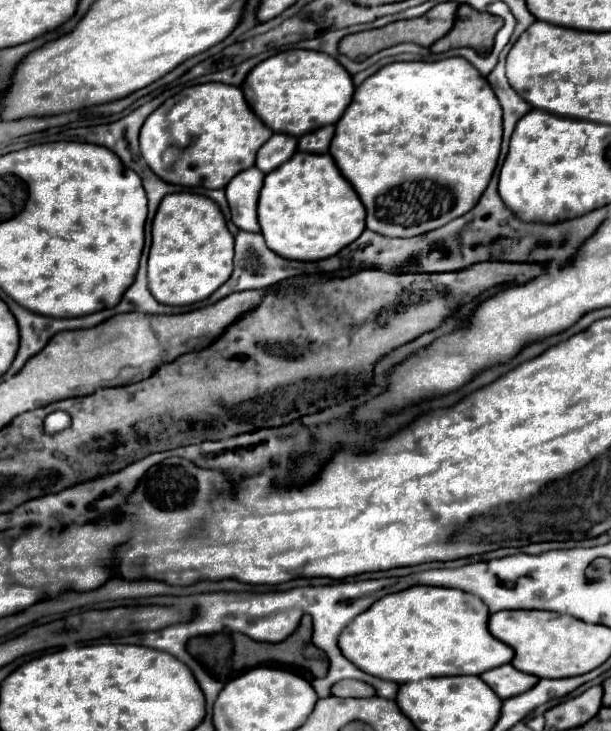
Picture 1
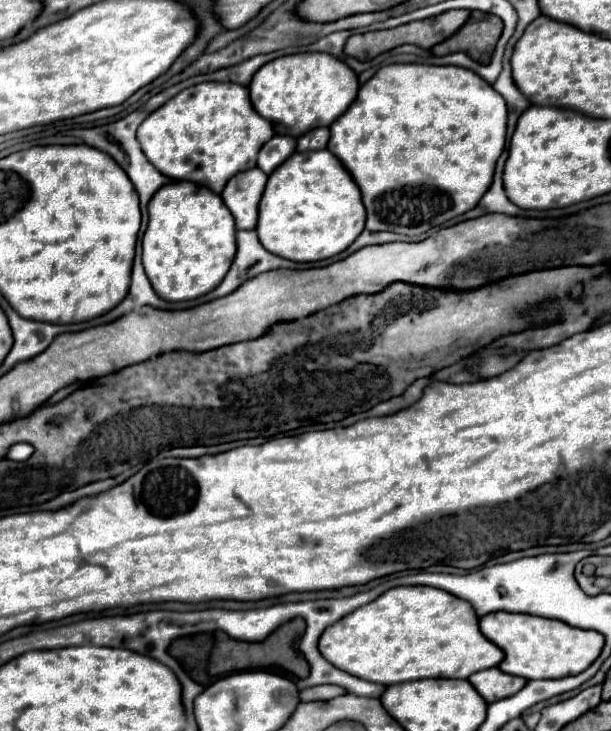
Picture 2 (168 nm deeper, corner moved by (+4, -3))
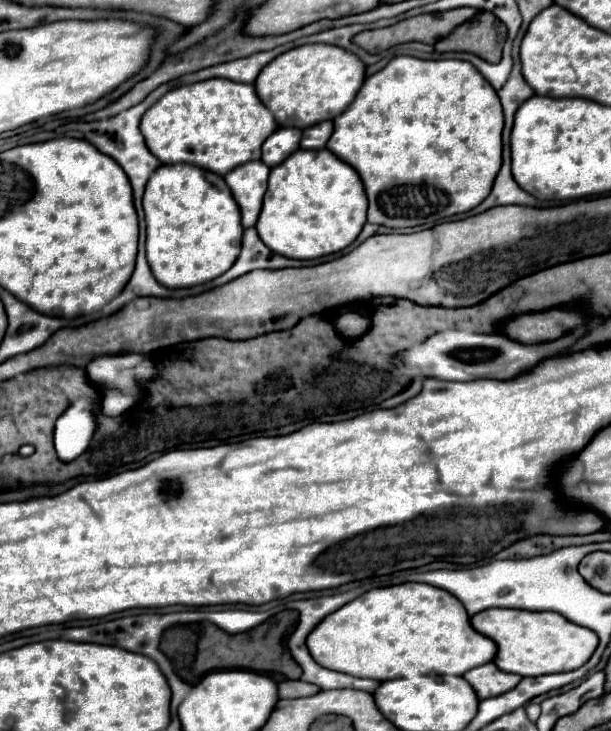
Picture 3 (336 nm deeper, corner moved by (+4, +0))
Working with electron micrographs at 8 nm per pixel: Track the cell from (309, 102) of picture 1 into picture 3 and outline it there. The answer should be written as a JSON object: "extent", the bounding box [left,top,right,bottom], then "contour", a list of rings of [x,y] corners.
{"extent":[255,45,365,129],"contour":[[[301,45],[267,63],[255,79],[255,91],[273,113],[277,125],[305,129],[341,115],[365,79],[365,65],[357,55],[335,45]]]}

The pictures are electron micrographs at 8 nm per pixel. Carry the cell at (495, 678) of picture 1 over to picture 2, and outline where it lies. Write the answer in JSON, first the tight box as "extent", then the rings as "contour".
{"extent":[467,668,527,704],"contour":[[[487,668],[487,670],[475,672],[475,674],[469,676],[467,680],[469,680],[469,682],[473,684],[473,688],[483,696],[483,700],[485,700],[487,704],[517,694],[517,692],[525,686],[525,682],[527,682],[525,678],[505,674],[505,672],[501,672],[499,668]]]}

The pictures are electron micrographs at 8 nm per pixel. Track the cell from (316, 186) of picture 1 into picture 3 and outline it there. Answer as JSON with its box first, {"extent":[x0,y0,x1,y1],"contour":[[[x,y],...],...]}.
{"extent":[255,149,367,259],"contour":[[[297,149],[281,165],[271,169],[269,187],[255,229],[259,231],[263,243],[269,249],[273,249],[273,253],[291,259],[317,259],[349,247],[357,239],[367,221],[365,213],[367,213],[365,189],[361,179],[357,177],[357,171],[351,165],[345,165],[345,161],[329,153],[329,149],[319,151]]]}

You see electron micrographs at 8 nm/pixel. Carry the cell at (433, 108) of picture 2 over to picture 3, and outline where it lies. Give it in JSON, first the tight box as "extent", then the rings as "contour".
{"extent":[327,55,503,229],"contour":[[[399,55],[399,57],[391,59],[385,69],[381,69],[375,75],[365,79],[355,101],[333,123],[335,123],[335,131],[327,141],[327,149],[331,153],[335,153],[337,157],[341,157],[345,163],[353,165],[353,169],[359,173],[361,181],[365,185],[367,199],[369,199],[367,221],[375,223],[375,225],[385,225],[385,227],[393,227],[393,229],[417,227],[417,225],[435,225],[437,221],[447,219],[451,215],[471,211],[489,195],[493,181],[495,181],[495,177],[501,169],[501,131],[503,131],[501,101],[497,97],[497,91],[489,85],[489,81],[485,81],[485,77],[481,77],[481,73],[477,73],[477,69],[467,61],[459,61],[459,59],[423,61],[423,59],[417,59],[417,57]]]}

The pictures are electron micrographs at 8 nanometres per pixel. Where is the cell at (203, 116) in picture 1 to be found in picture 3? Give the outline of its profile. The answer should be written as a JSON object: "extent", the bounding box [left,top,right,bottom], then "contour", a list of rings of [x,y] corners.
{"extent":[141,79,277,177],"contour":[[[207,79],[171,89],[151,109],[147,109],[147,113],[141,119],[141,133],[145,137],[145,143],[163,165],[189,163],[205,171],[217,173],[221,177],[225,177],[229,171],[243,163],[261,159],[261,145],[275,129],[277,123],[269,109],[265,109],[265,105],[259,101],[255,87],[229,79]]]}

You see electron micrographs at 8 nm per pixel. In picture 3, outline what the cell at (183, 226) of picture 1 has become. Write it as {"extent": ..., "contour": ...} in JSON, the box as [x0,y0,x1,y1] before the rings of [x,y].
{"extent":[143,165,243,289],"contour":[[[161,165],[149,179],[143,197],[143,209],[147,221],[147,263],[161,285],[169,289],[203,285],[223,275],[239,257],[243,235],[239,209],[229,193],[229,187],[215,173],[197,169],[193,165]]]}

